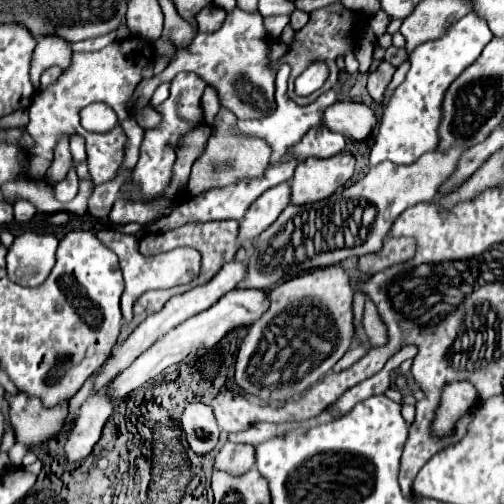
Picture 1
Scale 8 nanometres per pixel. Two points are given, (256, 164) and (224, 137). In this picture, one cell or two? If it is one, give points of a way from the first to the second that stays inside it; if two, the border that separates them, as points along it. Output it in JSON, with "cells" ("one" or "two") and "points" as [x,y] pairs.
{"cells":"one","points":[[240,148]]}

